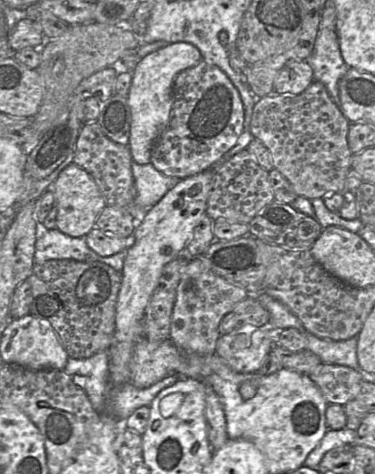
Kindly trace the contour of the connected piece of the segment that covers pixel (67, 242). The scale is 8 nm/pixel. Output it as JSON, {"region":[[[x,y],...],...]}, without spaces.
{"region":[[[54,228],[51,230],[43,230],[39,233],[35,243],[34,263],[42,264],[53,259],[69,259],[81,262],[102,262],[121,273],[125,257],[126,251],[121,251],[106,257],[100,256],[87,245],[85,238],[71,237]]]}

